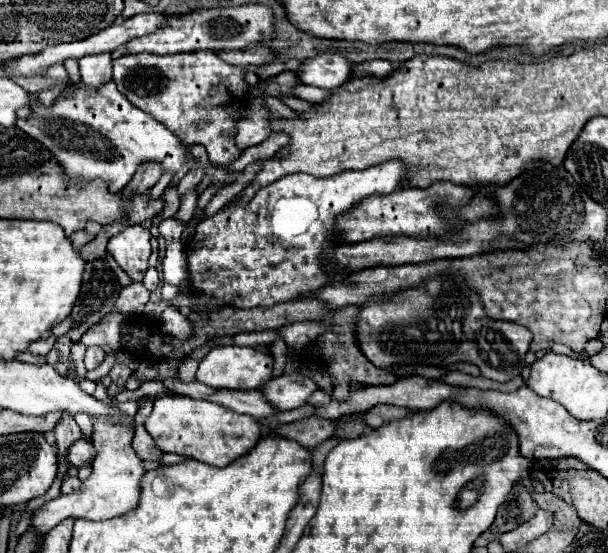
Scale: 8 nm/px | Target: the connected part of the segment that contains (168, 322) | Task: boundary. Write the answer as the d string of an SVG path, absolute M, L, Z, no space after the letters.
M166 308L166 310L162 312L162 328L164 328L168 334L180 338L180 340L190 334L190 324L188 324L186 316L182 316L176 308Z

